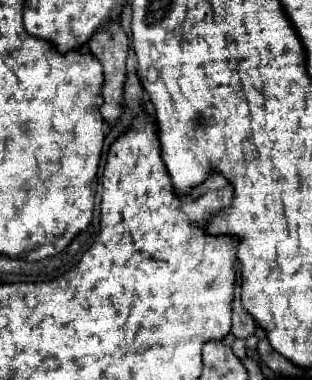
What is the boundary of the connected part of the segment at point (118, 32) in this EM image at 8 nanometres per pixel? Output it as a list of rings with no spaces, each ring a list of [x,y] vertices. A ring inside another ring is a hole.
[[[114,21],[108,29],[98,31],[92,41],[88,41],[88,51],[104,67],[104,105],[100,107],[102,117],[114,125],[122,117],[122,93],[126,81],[126,57],[128,57],[128,37],[120,23]]]

